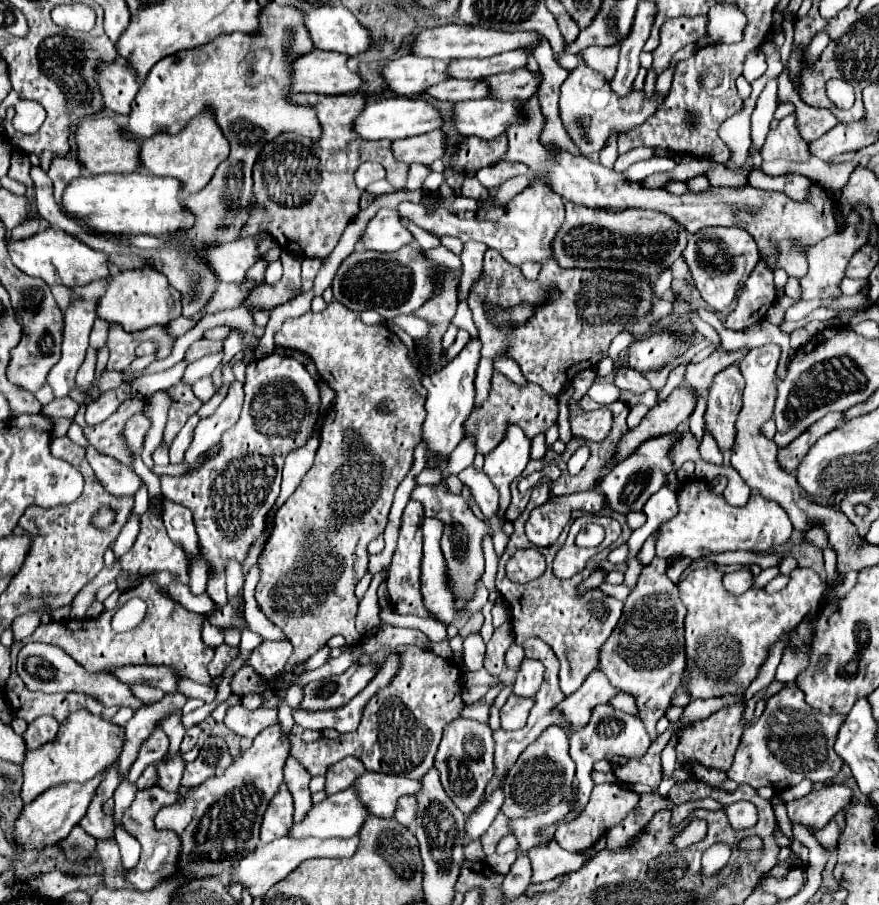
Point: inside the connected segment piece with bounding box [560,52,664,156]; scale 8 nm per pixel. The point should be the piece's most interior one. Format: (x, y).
(590, 110)

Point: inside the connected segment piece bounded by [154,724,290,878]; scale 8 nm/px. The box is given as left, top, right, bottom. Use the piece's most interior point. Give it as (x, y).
(218, 821)

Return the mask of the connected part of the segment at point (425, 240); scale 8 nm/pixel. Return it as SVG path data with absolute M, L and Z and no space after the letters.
M408 224L408 228L412 230L412 234L414 234L416 242L420 244L420 248L424 248L424 250L430 250L430 248L436 248L436 246L440 246L440 240L438 240L438 236L434 236L434 234L428 234L426 230L418 230L418 226L414 226L414 224Z

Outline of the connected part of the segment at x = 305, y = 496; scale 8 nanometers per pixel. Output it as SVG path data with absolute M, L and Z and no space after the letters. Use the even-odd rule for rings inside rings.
M446 268L438 272L436 284L440 292L434 294L414 312L414 316L424 318L428 322L428 336L422 340L414 340L414 348L408 348L384 324L366 326L356 312L342 306L340 302L330 302L328 308L320 314L306 312L304 316L290 318L284 322L282 330L274 334L274 342L282 348L298 350L314 360L322 380L326 380L336 390L336 400L326 422L322 424L320 448L316 452L314 466L304 476L296 492L276 512L272 534L260 558L262 578L256 586L258 606L270 622L282 628L286 638L294 644L294 654L289 658L284 672L272 680L260 678L251 666L242 666L231 682L233 694L244 696L250 692L274 688L280 678L293 671L296 662L304 662L310 656L314 656L316 650L324 646L334 634L342 634L350 646L360 640L360 632L354 626L358 610L354 588L368 568L368 542L372 542L384 532L394 492L414 464L414 450L420 442L422 423L426 418L426 388L422 386L422 370L430 362L444 362L444 366L450 362L446 350L442 348L442 336L458 306L458 278L460 270ZM360 450L372 456L372 466L356 466L356 452Z

